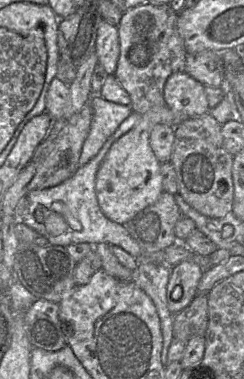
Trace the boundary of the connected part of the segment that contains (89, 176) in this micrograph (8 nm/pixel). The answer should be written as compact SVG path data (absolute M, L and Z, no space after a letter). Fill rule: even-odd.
M132 111L131 114L119 125L116 131L107 139L98 154L85 165L78 167L76 172L64 182L54 187L30 191L26 195L29 205L19 221L44 236L51 245L67 247L73 243L89 243L93 246L98 243L107 243L109 245L121 247L135 258L140 257L142 248L130 236L125 226L111 221L103 214L99 207L95 190L97 171L110 147L122 135L131 130L139 122L140 118L140 113ZM55 201L60 201L68 207L72 216L81 223L81 230L74 230L68 226L68 229L64 233L60 235L51 235L47 232L45 224L36 220L35 212L38 209L38 206L50 206Z

